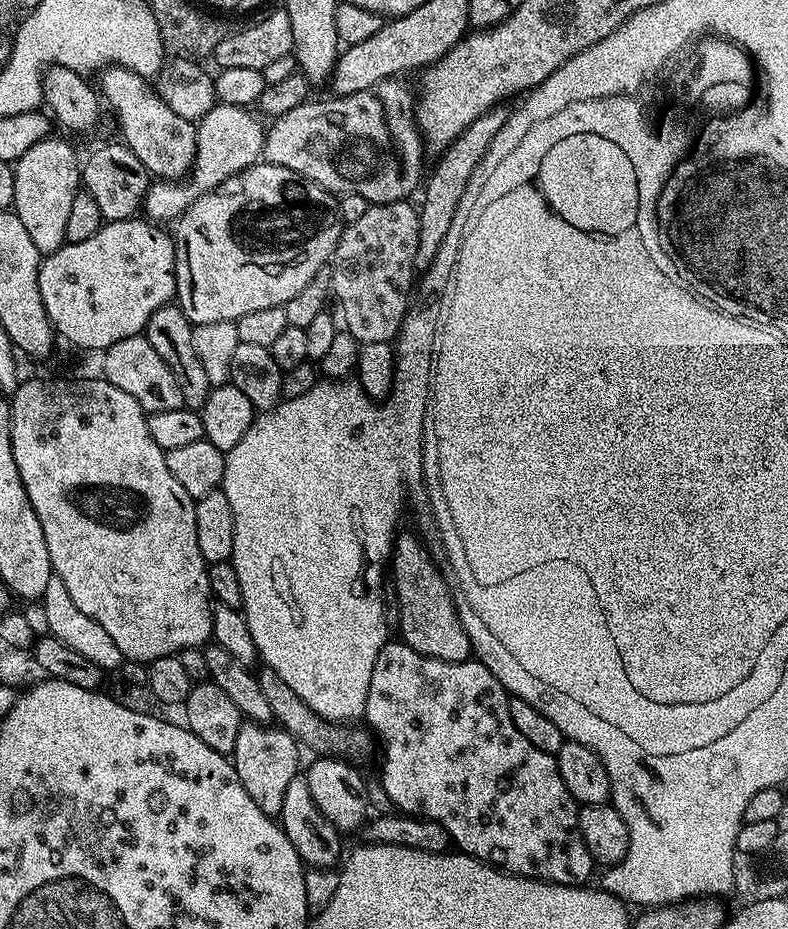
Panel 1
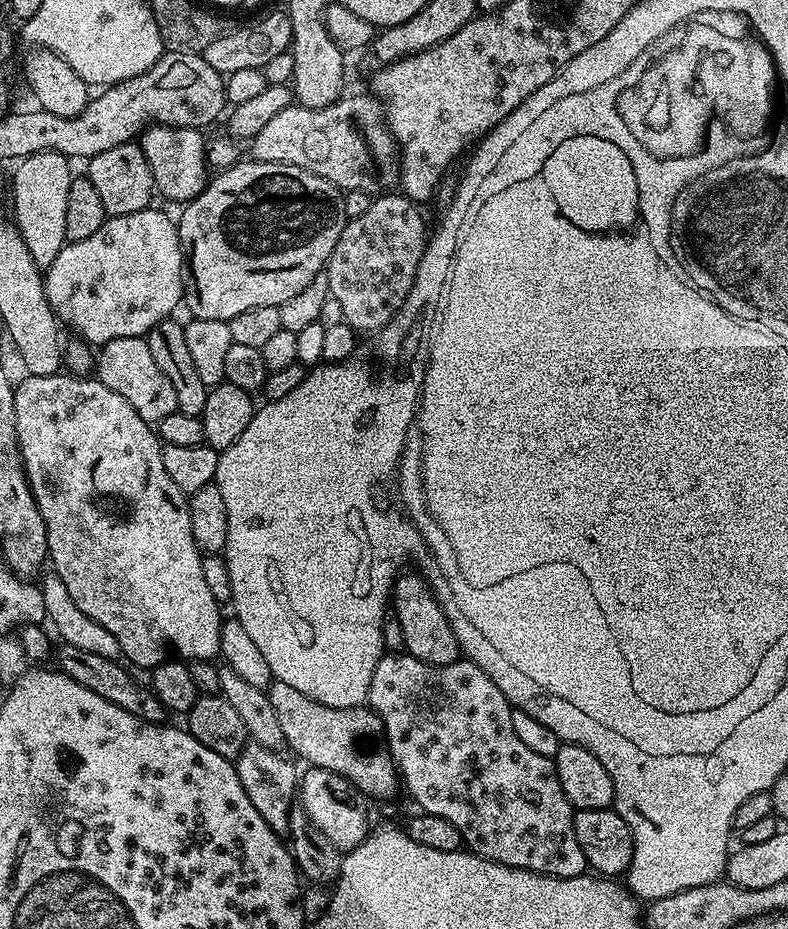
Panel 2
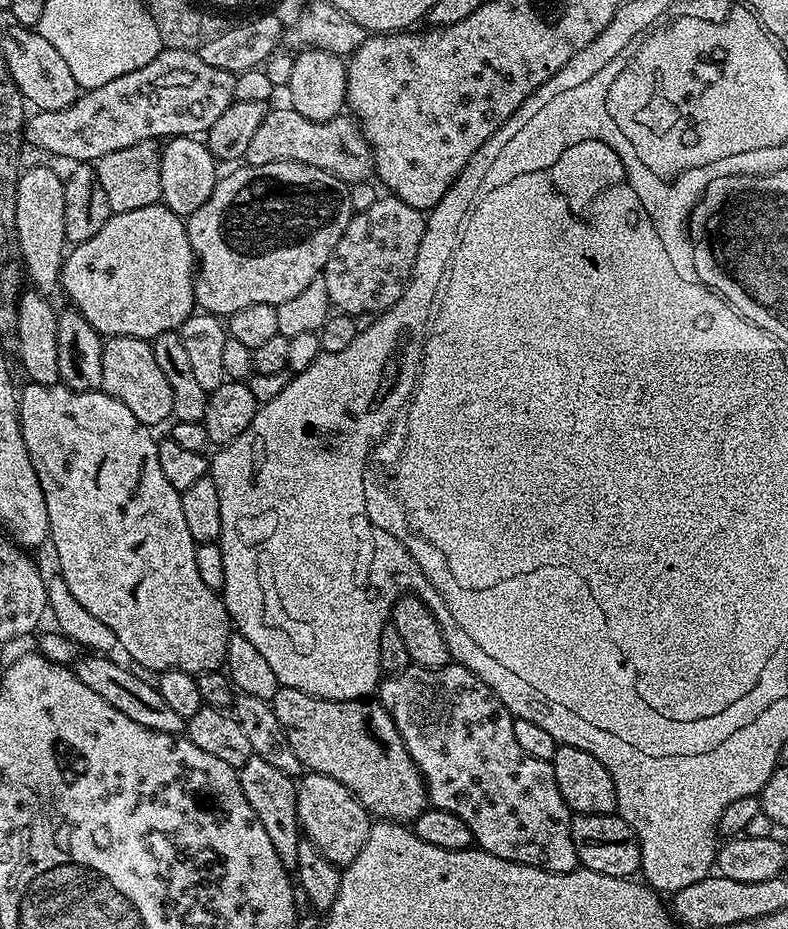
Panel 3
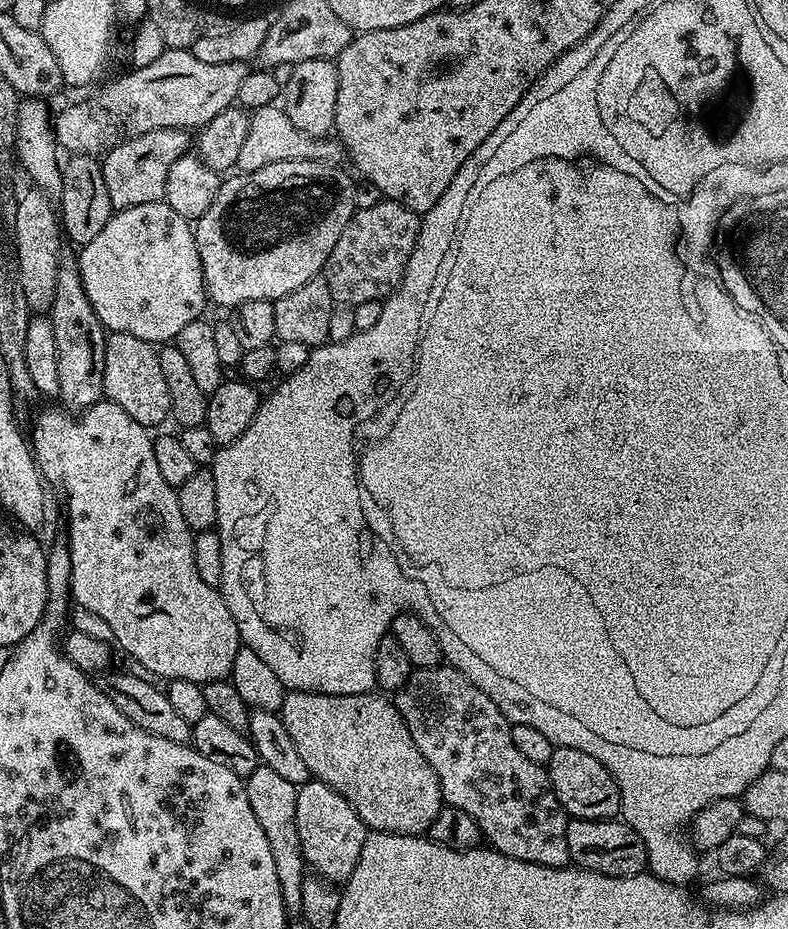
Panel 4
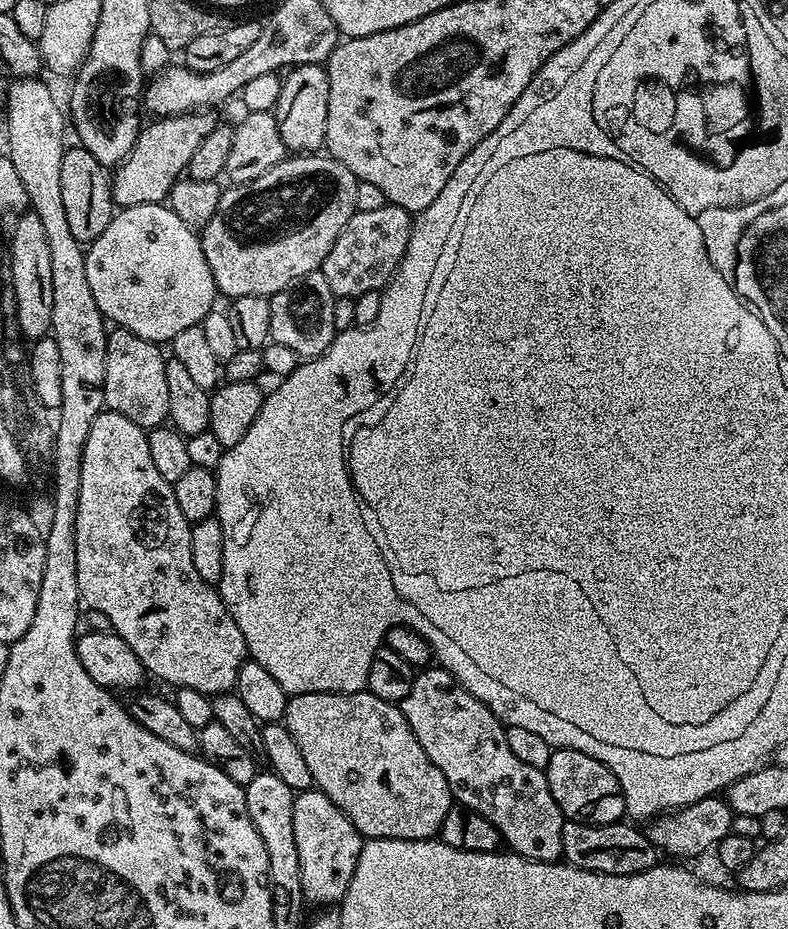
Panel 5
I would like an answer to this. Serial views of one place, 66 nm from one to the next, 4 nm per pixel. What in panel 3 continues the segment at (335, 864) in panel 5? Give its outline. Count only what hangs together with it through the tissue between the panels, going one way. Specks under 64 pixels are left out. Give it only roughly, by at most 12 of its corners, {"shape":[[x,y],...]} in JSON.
{"shape":[[299,777],[296,817],[338,866],[358,858],[373,817],[338,778]]}

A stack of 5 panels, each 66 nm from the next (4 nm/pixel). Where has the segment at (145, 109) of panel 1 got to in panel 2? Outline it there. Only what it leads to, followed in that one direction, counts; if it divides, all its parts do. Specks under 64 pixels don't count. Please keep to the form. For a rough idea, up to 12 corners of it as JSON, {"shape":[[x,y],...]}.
{"shape":[[149,126],[155,191],[180,206],[210,179],[205,133]]}

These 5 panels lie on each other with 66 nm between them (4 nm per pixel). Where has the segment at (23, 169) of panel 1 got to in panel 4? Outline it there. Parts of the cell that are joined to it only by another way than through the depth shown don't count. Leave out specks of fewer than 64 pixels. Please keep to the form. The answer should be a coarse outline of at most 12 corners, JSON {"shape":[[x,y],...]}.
{"shape":[[17,202],[17,260],[26,302],[54,302],[62,252],[57,205]]}

